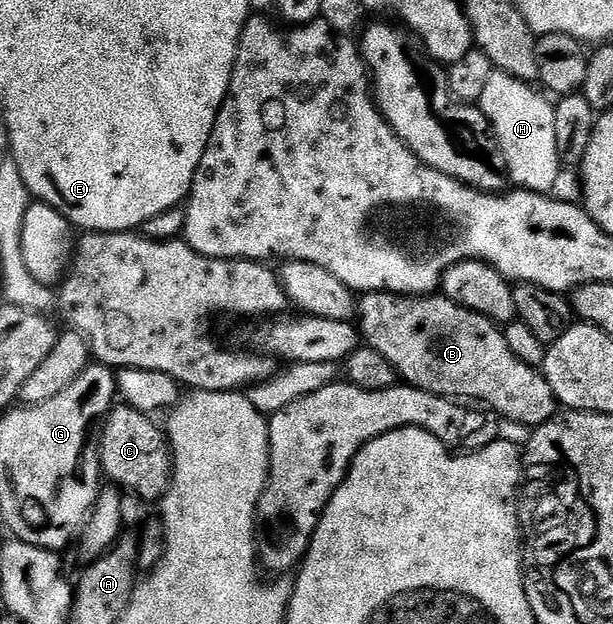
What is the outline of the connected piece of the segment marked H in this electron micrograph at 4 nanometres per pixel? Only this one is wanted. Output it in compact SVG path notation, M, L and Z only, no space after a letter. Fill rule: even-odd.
M495 72L479 103L503 152L505 173L509 175L510 183L536 194L552 192L555 176L559 176L563 169L559 160L559 148L555 144L554 103L548 100L550 101L536 85L515 80L515 76Z

